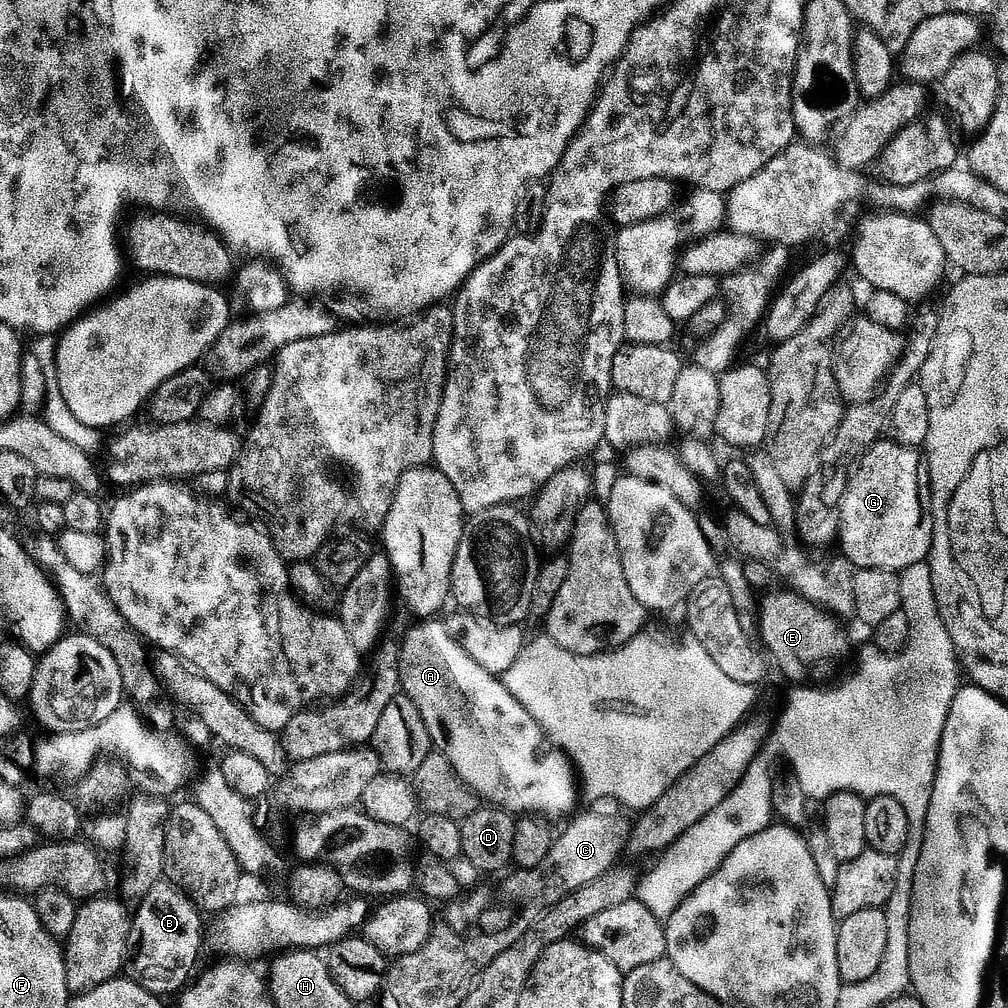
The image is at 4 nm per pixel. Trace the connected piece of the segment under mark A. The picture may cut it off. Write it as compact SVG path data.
M420 622L417 628L410 629L398 659L403 695L418 706L435 751L444 755L464 784L489 805L513 814L539 814L544 818L566 815L576 804L576 788L578 792L573 765L560 754L544 756L540 749L539 724L497 677L482 670L482 666L466 654L459 639L448 633L447 623L436 623L440 622Z

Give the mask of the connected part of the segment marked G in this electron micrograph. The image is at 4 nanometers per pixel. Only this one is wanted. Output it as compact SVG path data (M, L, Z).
M881 439L879 443L873 445L860 457L858 463L855 465L854 471L849 475L848 488L844 491L844 497L840 503L840 510L838 517L840 520L838 545L839 551L842 553L844 559L852 563L853 569L859 570L862 568L869 568L870 570L882 570L883 572L895 572L897 574L904 572L910 566L918 566L925 563L932 549L932 538L934 535L934 527L932 528L932 520L928 517L930 513L930 496L926 491L926 476L925 476L926 460L917 449L904 448L902 445L893 442L891 439Z

